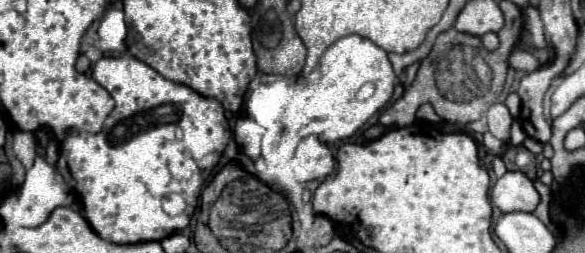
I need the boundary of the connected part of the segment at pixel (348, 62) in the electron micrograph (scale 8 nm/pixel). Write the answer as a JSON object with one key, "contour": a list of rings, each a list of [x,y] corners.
{"contour":[[[360,35],[342,37],[334,45],[330,45],[320,59],[316,79],[298,87],[288,79],[290,75],[285,76],[287,77],[280,77],[280,75],[262,75],[260,77],[260,83],[254,89],[250,89],[246,95],[246,111],[252,119],[240,119],[236,123],[234,135],[236,135],[236,141],[242,145],[244,153],[252,157],[258,172],[256,176],[288,197],[280,187],[286,187],[290,181],[298,181],[294,175],[294,163],[292,163],[298,143],[304,137],[318,135],[320,141],[328,147],[338,139],[346,139],[346,137],[354,135],[372,115],[376,115],[392,99],[397,81],[386,51],[380,49],[370,39],[360,37]]]}

